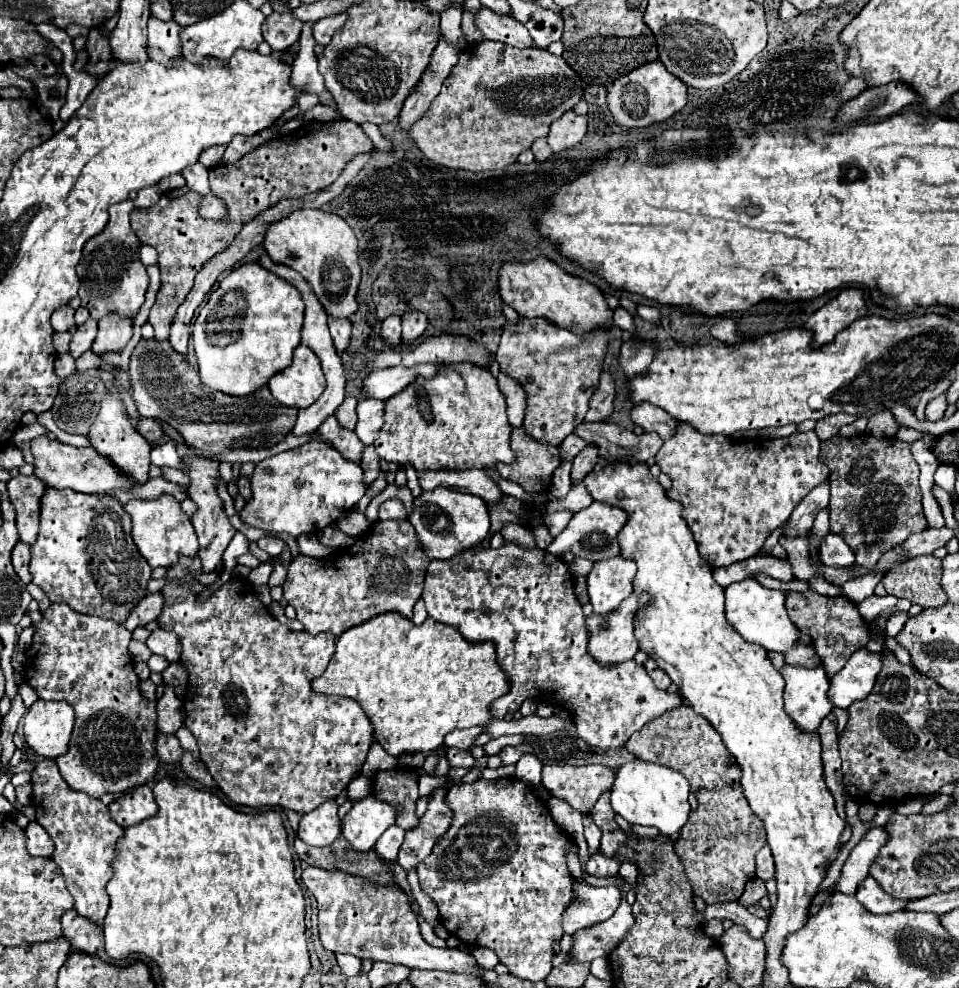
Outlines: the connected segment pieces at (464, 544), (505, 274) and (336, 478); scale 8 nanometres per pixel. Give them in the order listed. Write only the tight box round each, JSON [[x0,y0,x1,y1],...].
[[408,487,490,559],[498,255,612,335],[238,441,368,537]]

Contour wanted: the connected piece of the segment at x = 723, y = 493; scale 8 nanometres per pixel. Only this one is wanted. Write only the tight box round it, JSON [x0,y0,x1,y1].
[656,421,828,567]

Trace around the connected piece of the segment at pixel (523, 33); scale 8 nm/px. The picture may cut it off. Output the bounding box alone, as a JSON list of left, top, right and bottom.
[474,5,534,49]

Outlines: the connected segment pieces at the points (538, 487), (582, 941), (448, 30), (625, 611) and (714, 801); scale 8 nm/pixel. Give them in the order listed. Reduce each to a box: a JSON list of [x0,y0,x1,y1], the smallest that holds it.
[[496,427,560,495],[570,899,634,961],[440,5,468,49],[586,595,646,665],[626,705,766,905]]

